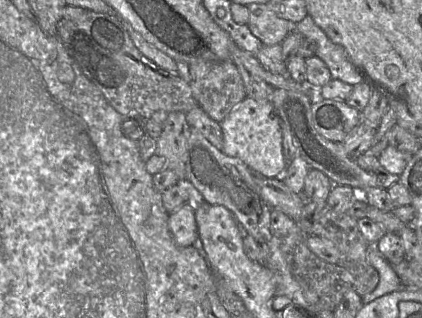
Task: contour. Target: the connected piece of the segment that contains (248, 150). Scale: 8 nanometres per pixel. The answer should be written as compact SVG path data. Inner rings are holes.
M246 96L221 123L224 146L222 151L241 160L254 174L279 178L287 168L283 156L283 133L280 118L270 102Z

